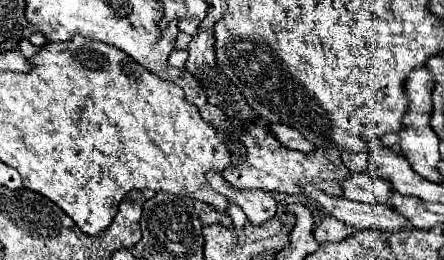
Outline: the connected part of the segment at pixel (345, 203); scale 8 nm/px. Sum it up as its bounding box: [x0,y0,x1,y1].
[303,187,413,233]

